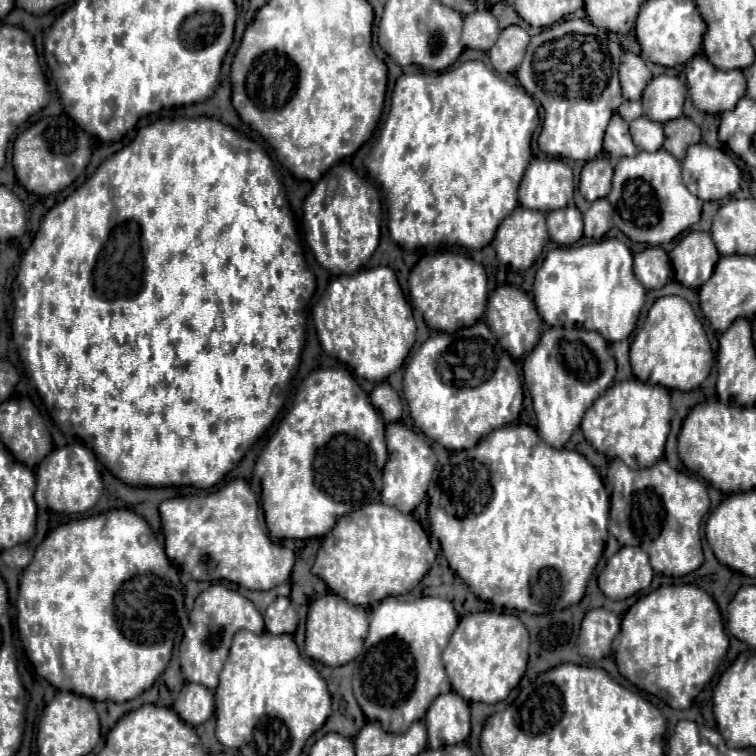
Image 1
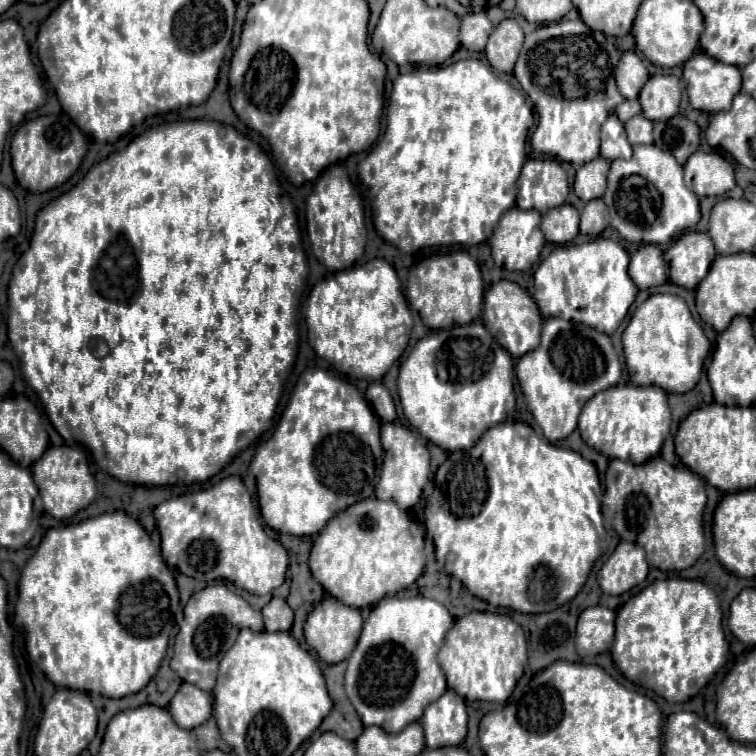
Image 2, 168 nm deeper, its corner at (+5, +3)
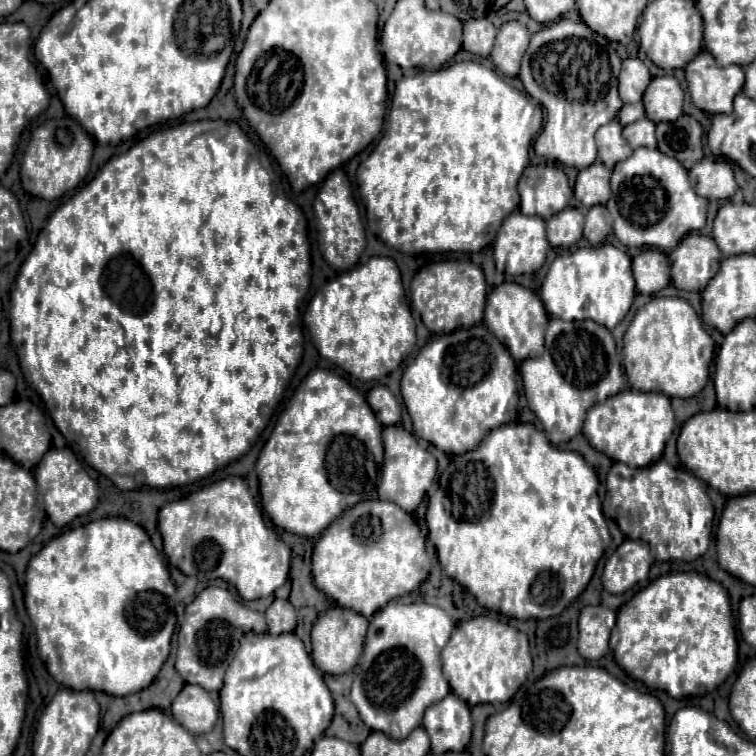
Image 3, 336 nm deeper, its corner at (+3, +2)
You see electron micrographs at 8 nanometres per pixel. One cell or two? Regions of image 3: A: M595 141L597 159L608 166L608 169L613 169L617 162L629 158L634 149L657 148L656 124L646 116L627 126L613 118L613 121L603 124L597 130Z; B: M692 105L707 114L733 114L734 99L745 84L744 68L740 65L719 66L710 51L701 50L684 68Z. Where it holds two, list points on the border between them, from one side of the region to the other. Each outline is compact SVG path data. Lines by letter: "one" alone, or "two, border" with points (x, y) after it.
A: two, border (624, 126), (624, 138), (633, 150)
B: one

